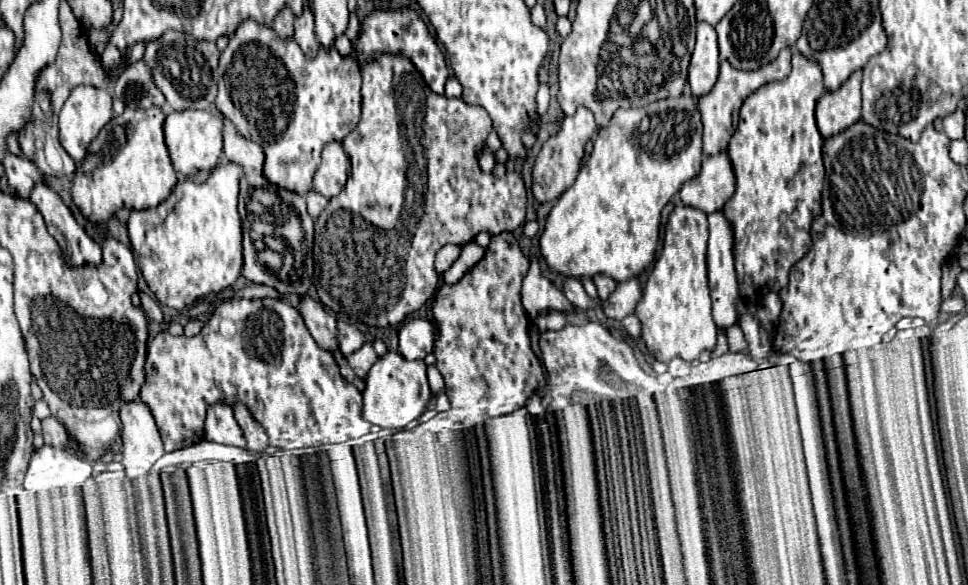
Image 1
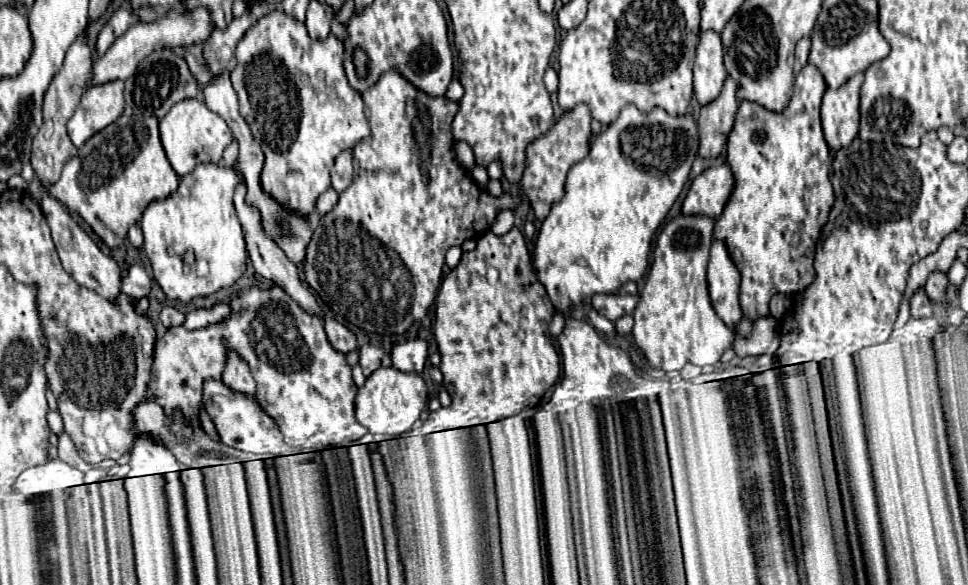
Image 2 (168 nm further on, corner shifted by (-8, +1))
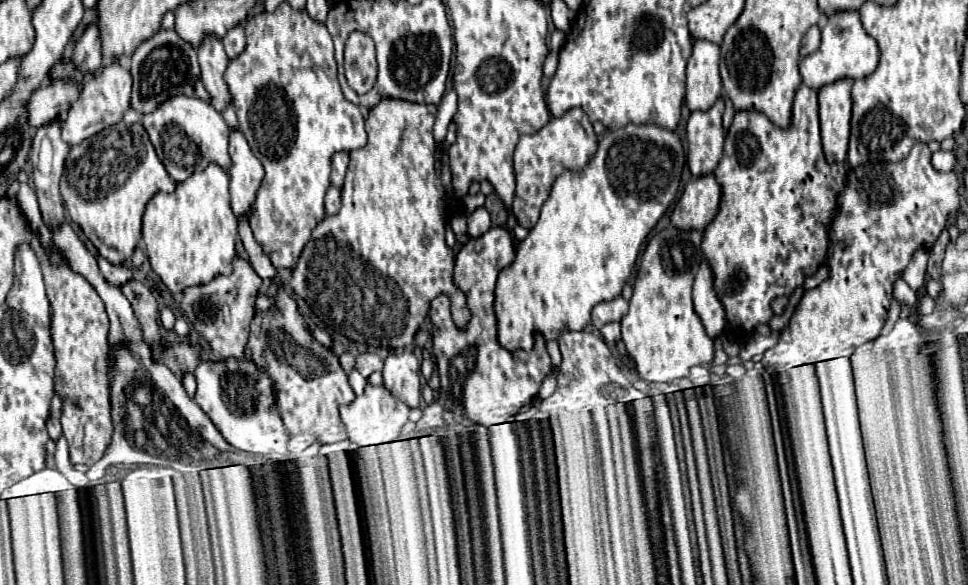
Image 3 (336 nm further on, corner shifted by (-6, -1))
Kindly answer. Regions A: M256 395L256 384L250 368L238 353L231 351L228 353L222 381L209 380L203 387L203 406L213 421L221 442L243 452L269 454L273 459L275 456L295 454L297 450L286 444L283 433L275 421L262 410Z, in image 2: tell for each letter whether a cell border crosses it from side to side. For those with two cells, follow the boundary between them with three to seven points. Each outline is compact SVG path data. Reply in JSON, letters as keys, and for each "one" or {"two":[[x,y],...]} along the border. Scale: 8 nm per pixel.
{"A":{"two":[[222,380],[233,390],[255,399]]}}

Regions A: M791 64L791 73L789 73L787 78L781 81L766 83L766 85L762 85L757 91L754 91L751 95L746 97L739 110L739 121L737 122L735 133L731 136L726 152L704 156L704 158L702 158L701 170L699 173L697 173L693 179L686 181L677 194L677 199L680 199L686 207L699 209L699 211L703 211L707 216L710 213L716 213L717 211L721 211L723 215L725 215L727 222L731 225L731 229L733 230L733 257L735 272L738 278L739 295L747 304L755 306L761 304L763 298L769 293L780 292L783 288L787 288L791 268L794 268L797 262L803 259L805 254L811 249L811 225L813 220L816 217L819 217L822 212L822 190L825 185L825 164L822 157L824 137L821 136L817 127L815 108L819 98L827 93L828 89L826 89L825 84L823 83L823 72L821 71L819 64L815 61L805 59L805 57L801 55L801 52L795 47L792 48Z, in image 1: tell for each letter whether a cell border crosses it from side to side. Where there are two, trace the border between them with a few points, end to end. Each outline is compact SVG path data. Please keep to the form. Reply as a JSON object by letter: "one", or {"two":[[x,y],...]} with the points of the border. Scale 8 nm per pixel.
{"A":{"two":[[726,151],[734,174],[735,187],[732,194],[722,205],[721,210]]}}

